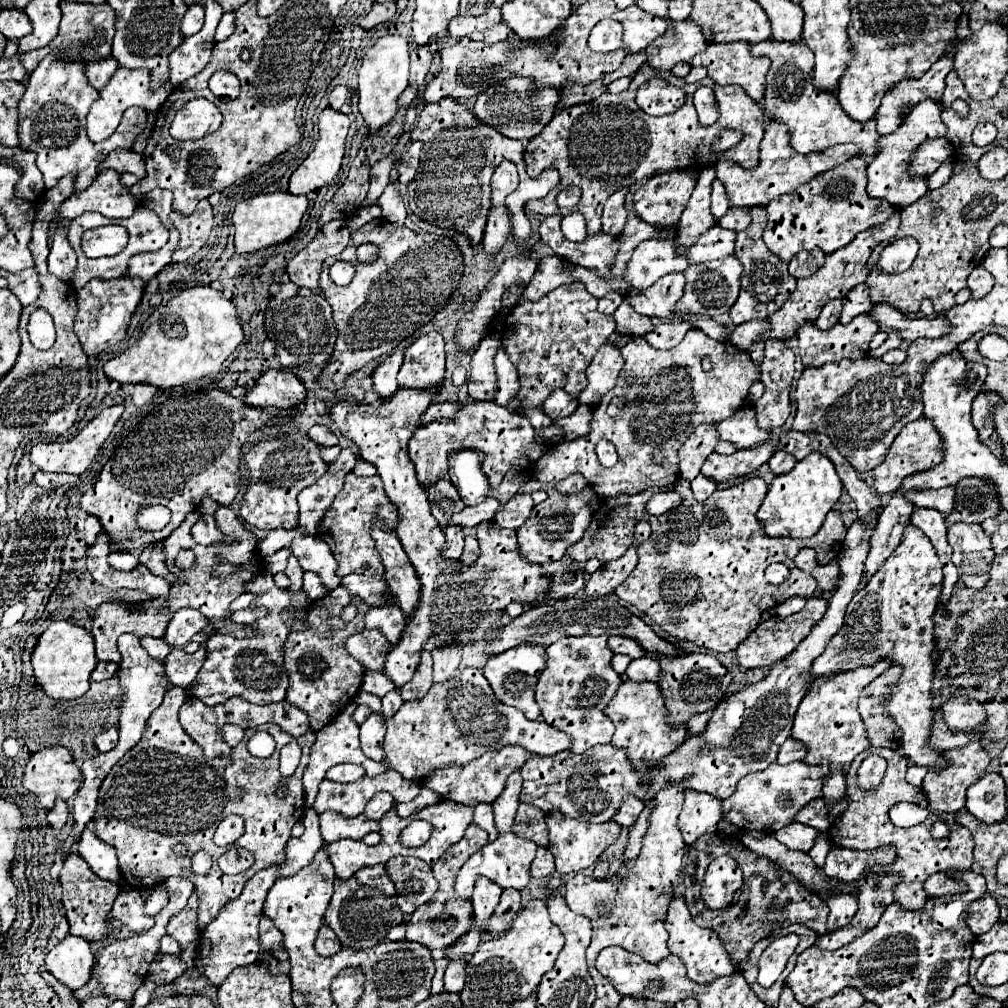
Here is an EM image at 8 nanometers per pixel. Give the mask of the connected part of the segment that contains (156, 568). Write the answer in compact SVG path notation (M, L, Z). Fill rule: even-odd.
M163 542L149 544L149 546L141 552L139 560L141 560L141 564L143 564L143 566L147 566L155 576L161 576L161 578L165 578L165 580L167 580L167 582L171 582L171 584L175 582L175 576L173 576L173 574L169 574L167 566L165 566Z

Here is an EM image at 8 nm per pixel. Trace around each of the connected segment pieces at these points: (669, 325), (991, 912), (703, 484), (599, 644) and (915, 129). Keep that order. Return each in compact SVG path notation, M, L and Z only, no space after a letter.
M663 322L659 326L653 326L653 330L645 336L645 340L659 350L669 350L677 346L683 340L683 334L691 330L693 326L687 322Z
M983 894L975 902L967 906L967 926L969 930L979 936L991 930L991 926L999 920L999 906L991 894Z
M699 474L697 478L691 480L691 490L693 490L695 500L707 500L715 492L715 488L717 488L717 484L713 480L705 478L703 474Z
M607 634L603 636L579 636L563 638L547 648L547 668L539 676L535 688L535 700L541 706L543 720L569 734L573 740L571 752L585 752L595 744L607 744L613 736L613 724L603 716L603 708L615 696L621 676L611 668L611 648L607 646Z
M923 100L923 104L917 104L905 118L903 124L893 132L883 138L879 138L879 152L873 156L873 162L867 168L869 184L867 192L873 198L883 198L891 202L897 208L909 206L911 202L919 200L927 192L925 178L921 176L907 176L907 164L911 164L911 152L923 144L923 140L933 140L939 136L945 136L945 124L941 122L941 112L943 104L935 100Z

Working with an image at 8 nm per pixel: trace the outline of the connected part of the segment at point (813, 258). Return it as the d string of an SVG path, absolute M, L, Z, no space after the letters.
M819 248L817 250L803 250L803 252L799 252L797 256L791 258L789 274L793 278L805 278L811 272L815 272L823 264L823 260L825 260L823 250L819 250Z

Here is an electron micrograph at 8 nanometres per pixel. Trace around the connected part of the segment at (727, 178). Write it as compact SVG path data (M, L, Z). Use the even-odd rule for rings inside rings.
M771 120L765 128L765 136L759 146L759 166L755 170L743 170L733 160L723 158L717 162L715 172L727 190L731 206L753 208L753 206L767 206L773 198L793 192L797 186L811 182L821 172L827 172L857 154L859 154L859 148L855 148L855 144L837 144L821 154L799 154L791 148L787 126L779 124L777 120Z

